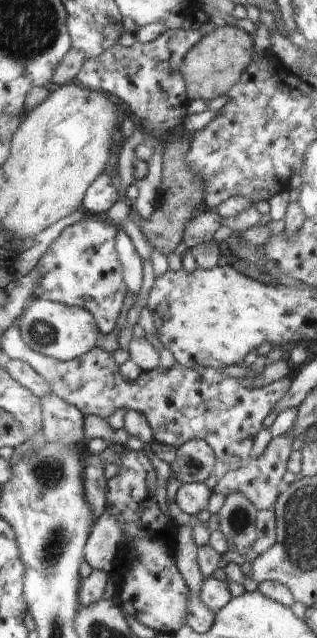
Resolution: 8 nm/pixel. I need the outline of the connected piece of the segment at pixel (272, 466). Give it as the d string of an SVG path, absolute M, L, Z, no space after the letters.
M292 431L273 437L268 449L262 457L258 457L254 463L258 467L254 483L250 483L256 489L244 489L242 495L252 501L257 511L274 508L276 497L278 497L278 483L282 481L282 475L286 473L287 461L293 452L295 435Z

